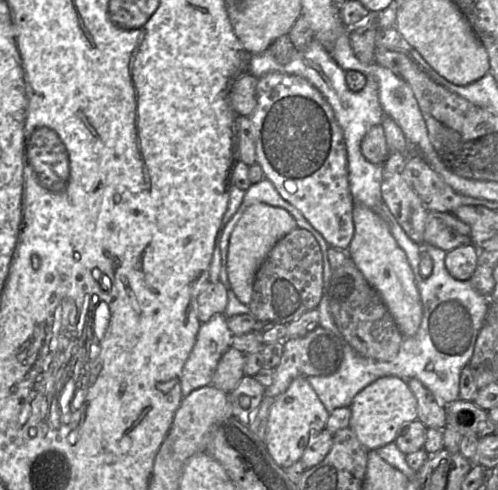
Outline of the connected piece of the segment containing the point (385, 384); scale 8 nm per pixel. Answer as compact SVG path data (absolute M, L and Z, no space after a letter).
M384 376L358 392L351 405L349 427L359 441L369 450L376 450L395 439L400 429L418 419L417 399L408 386L407 380L397 376Z

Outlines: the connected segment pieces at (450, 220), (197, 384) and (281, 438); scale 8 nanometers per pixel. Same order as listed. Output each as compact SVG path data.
M429 211L424 242L446 252L470 242L470 228L450 212Z
M223 313L214 315L208 322L201 324L181 373L183 398L198 388L211 385L218 362L231 347L233 336Z
M296 377L287 390L274 399L268 416L264 443L276 464L288 468L301 460L313 437L326 428L329 414L307 377Z

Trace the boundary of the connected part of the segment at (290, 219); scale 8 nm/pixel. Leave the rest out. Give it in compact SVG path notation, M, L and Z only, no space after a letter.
M265 203L249 206L233 229L228 246L227 276L236 297L247 306L253 294L256 273L275 244L298 227L295 218L285 209Z

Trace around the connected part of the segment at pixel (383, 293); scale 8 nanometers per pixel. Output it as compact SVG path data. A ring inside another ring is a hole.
M354 204L355 232L347 249L368 283L379 293L404 337L417 333L423 317L423 305L415 276L405 251L393 237L387 222L373 209Z

